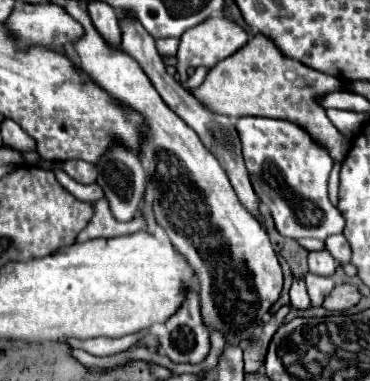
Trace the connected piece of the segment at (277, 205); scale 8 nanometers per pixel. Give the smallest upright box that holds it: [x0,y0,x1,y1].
[236,116,344,240]

